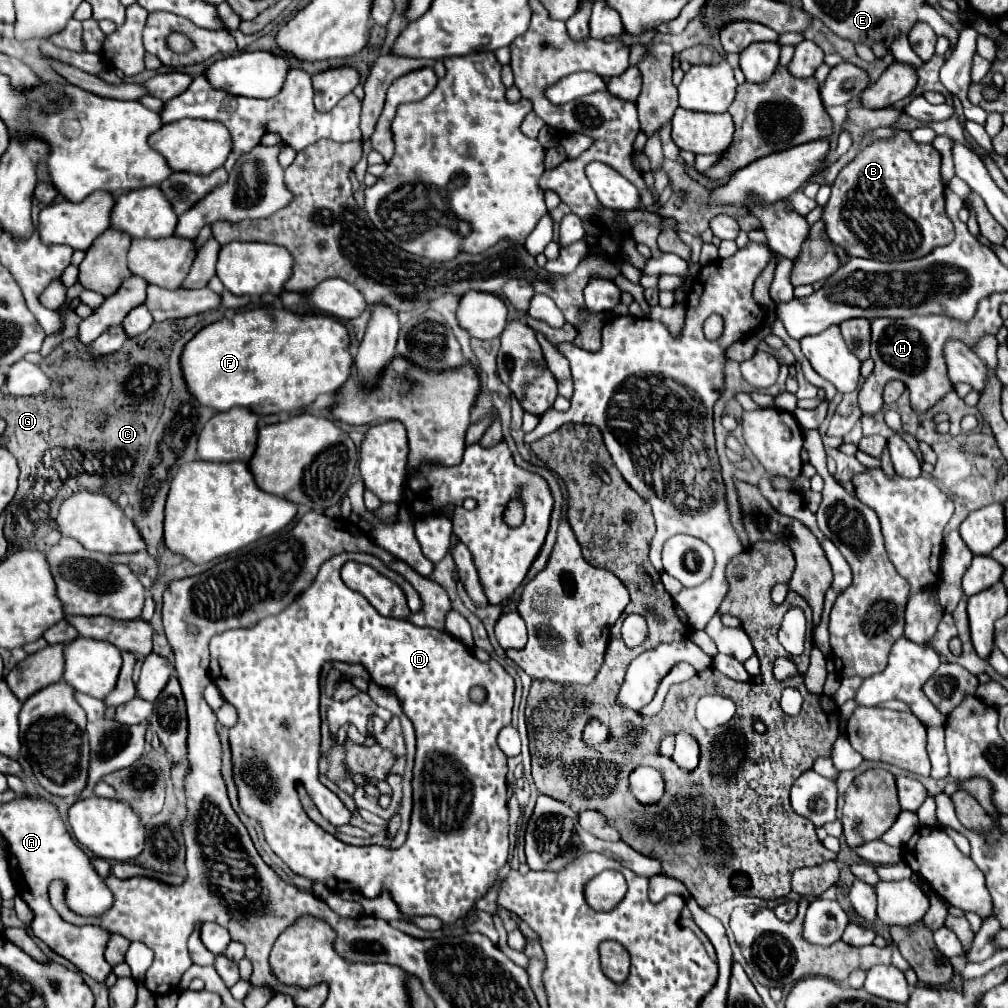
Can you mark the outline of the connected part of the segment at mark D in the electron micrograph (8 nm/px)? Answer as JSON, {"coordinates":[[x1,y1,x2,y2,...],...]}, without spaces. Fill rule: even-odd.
{"coordinates":[[344,551,340,555,334,555,332,559,328,559,322,567,320,567,320,573,316,575,314,583,300,595,296,597,280,615,274,615,274,617,266,617,262,619,260,623,256,623,254,627,248,627,248,629,230,629,226,633,220,633,220,635,214,635,212,641,210,641,210,679,212,683,220,689,222,697,236,707,238,711,238,723,230,729,230,747,232,747,232,761,234,761,234,781,236,781,236,787,238,787,238,797,240,797,240,807,242,811,256,819,262,829,264,829,264,835,266,835,266,843,270,845,270,849,298,875,302,877,308,877,308,879,314,879,314,881,326,881,326,885,330,885,330,889,334,893,343,893,345,891,358,891,362,893,364,897,368,899,374,899,378,895,382,895,384,891,394,899,394,903,398,905,400,913,402,913,402,919,404,921,410,921,412,917,420,917,420,915,434,915,438,919,442,919,446,925,452,925,454,921,458,921,460,917,464,917,472,907,474,903,492,887,492,883,496,881,496,873,500,867,506,865,506,857,508,857,508,807,506,807,506,801,508,801,508,793,506,793,506,773,508,773,508,767,506,767,506,755,500,751,498,743,496,743,496,737,500,733,500,729,504,725,510,723,512,719,512,703,514,703,514,679,504,671,504,667,500,663,496,663,494,659,490,661,478,661,472,651,468,647,464,647,458,639,454,639,452,635,448,635,446,631,438,631,438,629,430,629,430,627,416,627,408,621,402,621,402,619,392,619,392,617,382,617,360,593,348,589,344,585,344,581,340,579,340,569,346,561,358,561,358,563,366,563,366,565,372,565,376,571,384,573,388,579,396,581,404,593,406,593,406,599,408,599,408,607,412,613,420,611,422,609,422,601,420,601,420,595,414,591,414,587,402,577,398,575,396,571,388,569,378,557,370,555,370,553,350,553,350,551],[326,661,348,661,348,663,362,663,366,667,366,671,370,673,372,681,378,683,380,687,392,687,398,701,402,703,402,711,410,717,410,721,414,723,414,729,416,729,416,739,418,739,418,749,416,749,416,765,414,765,414,779,412,779,412,787,414,787,414,811,412,811,412,823,410,823,410,831,408,831,408,839,406,843,400,847,400,849,388,849,388,847,380,847,380,845,370,846,353,846,342,841,338,841,334,835,326,833,324,829,320,829,302,809,302,803,298,799,298,793,296,793,296,783,302,783,304,789,308,791,310,799,314,801,314,805,318,807,318,811,324,815,324,819,332,821,335,826,341,826,348,824,352,817,352,813,344,807,344,803,330,791,326,789,320,781,318,781,318,761,320,761,320,711,318,711,318,695,320,695,320,685,318,685,318,677,320,677,320,667,322,663],[472,687,484,687,486,689,486,699,482,703,476,703,470,699,470,689]]}

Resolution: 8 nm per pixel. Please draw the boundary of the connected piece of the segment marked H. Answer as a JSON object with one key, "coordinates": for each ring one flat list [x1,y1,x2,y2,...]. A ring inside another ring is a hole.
{"coordinates":[[990,295,980,301,976,315,968,323,948,319,948,315,918,315,908,319,872,319,872,361,874,371,864,381,860,389,858,403,862,413,876,413,882,409,882,389,892,379,906,379,906,371,918,371,918,377,924,377,924,413,932,409,946,393,952,391,954,383,946,371,944,345,950,339,962,341,966,347,974,347,984,335,994,335,1002,327,1000,305,1004,303,1002,295]]}

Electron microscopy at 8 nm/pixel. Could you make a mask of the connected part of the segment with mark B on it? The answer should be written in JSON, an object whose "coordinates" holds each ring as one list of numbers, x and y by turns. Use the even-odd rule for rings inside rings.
{"coordinates":[[898,131,890,141,878,141,864,147,858,157,840,171,832,185,832,197,824,207,822,219,830,241,842,247,850,257,876,261,920,259,954,239,954,227,944,207,944,189,946,185,940,177,940,153,932,145,914,143,908,131]]}

